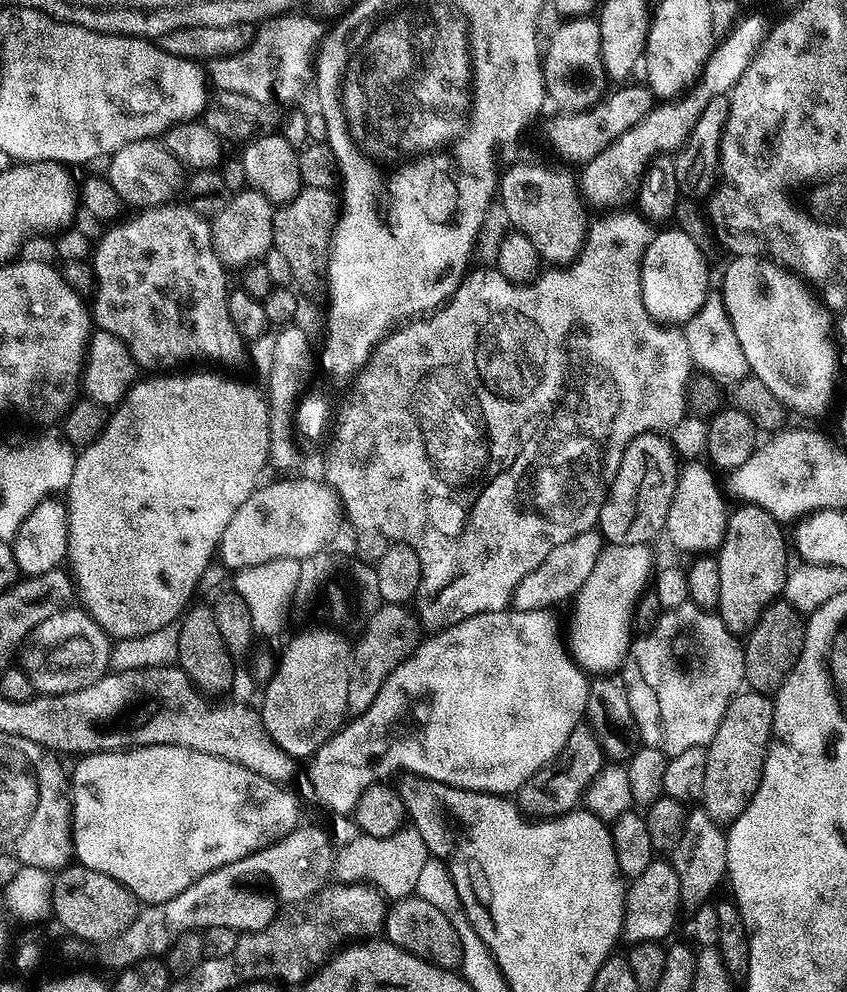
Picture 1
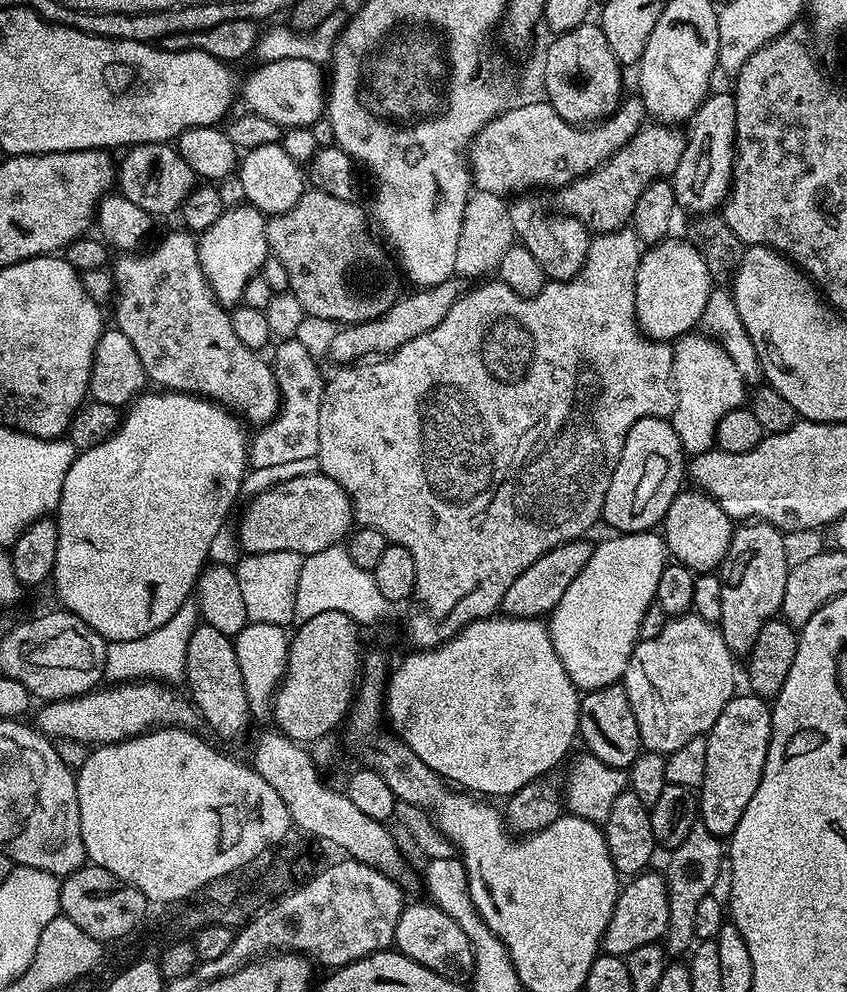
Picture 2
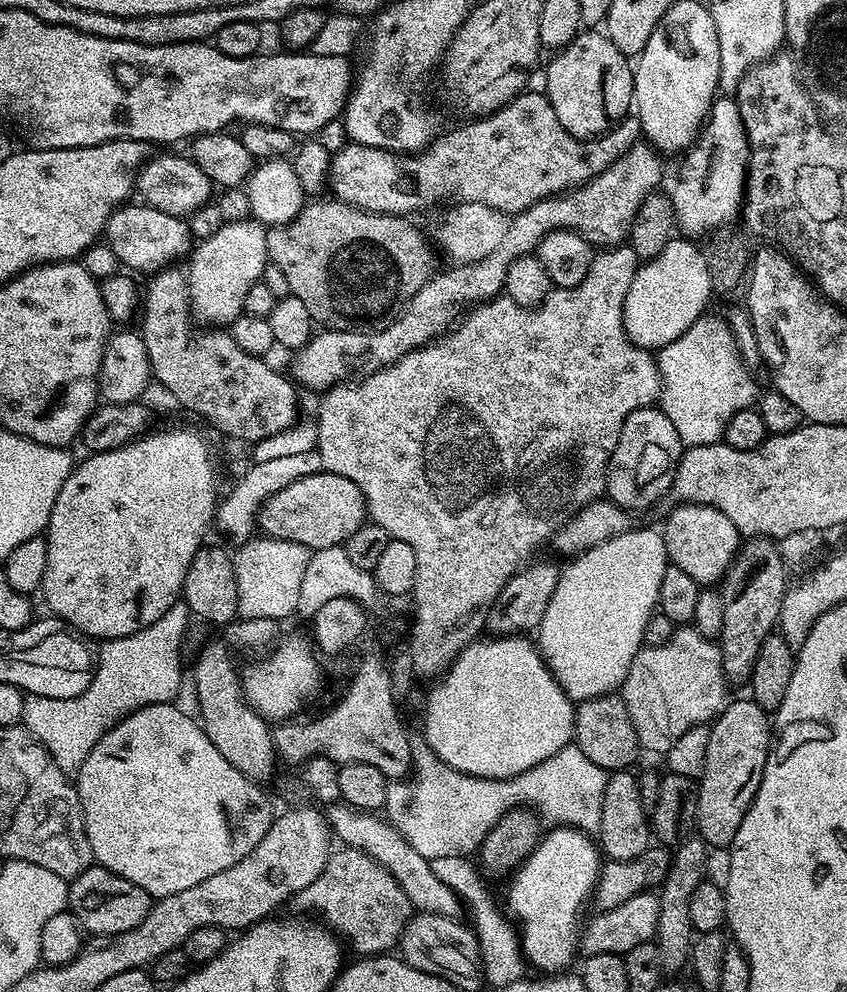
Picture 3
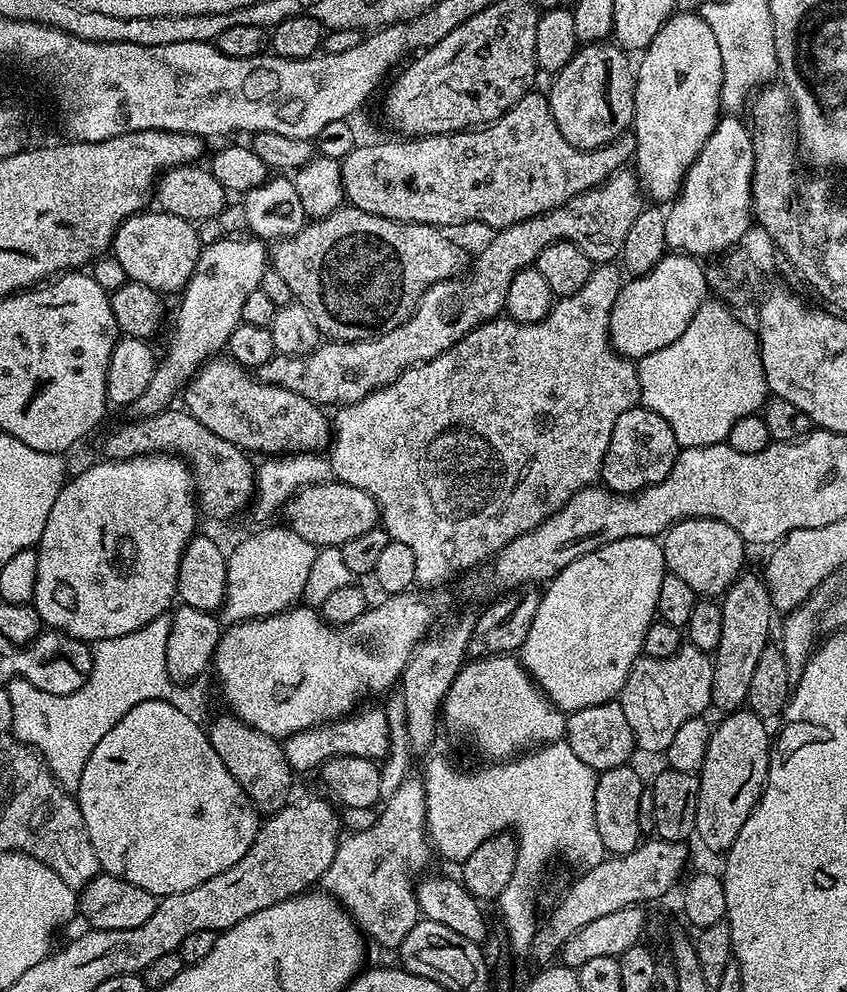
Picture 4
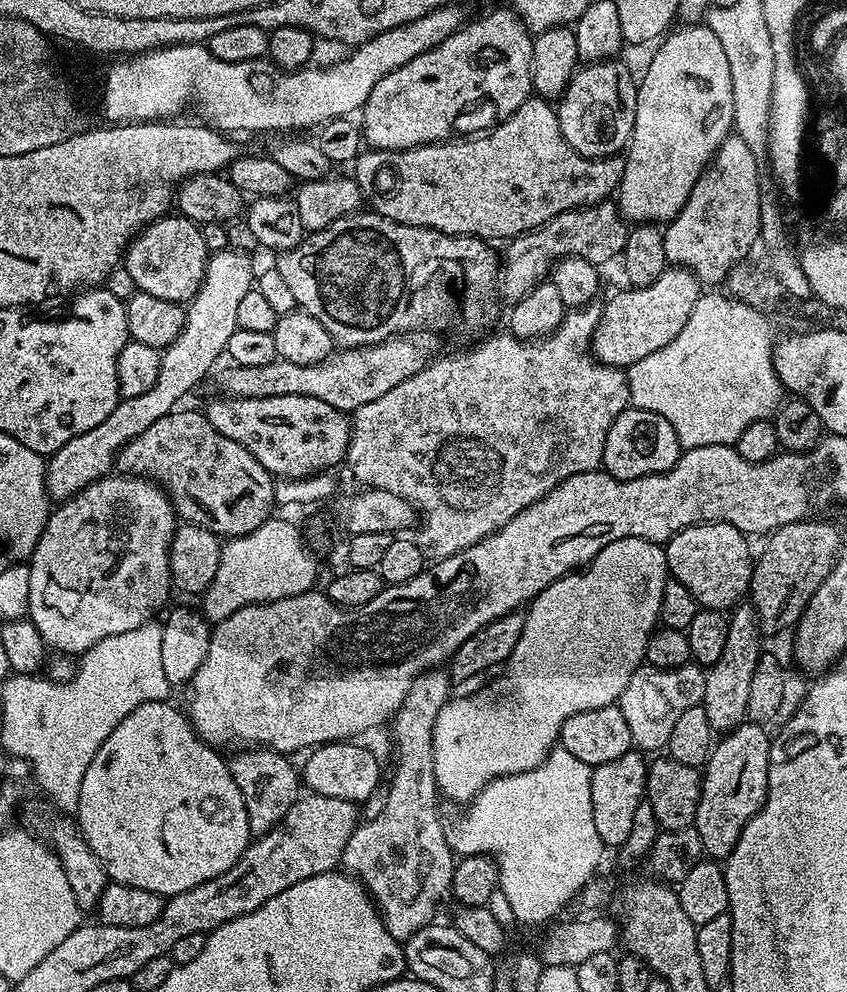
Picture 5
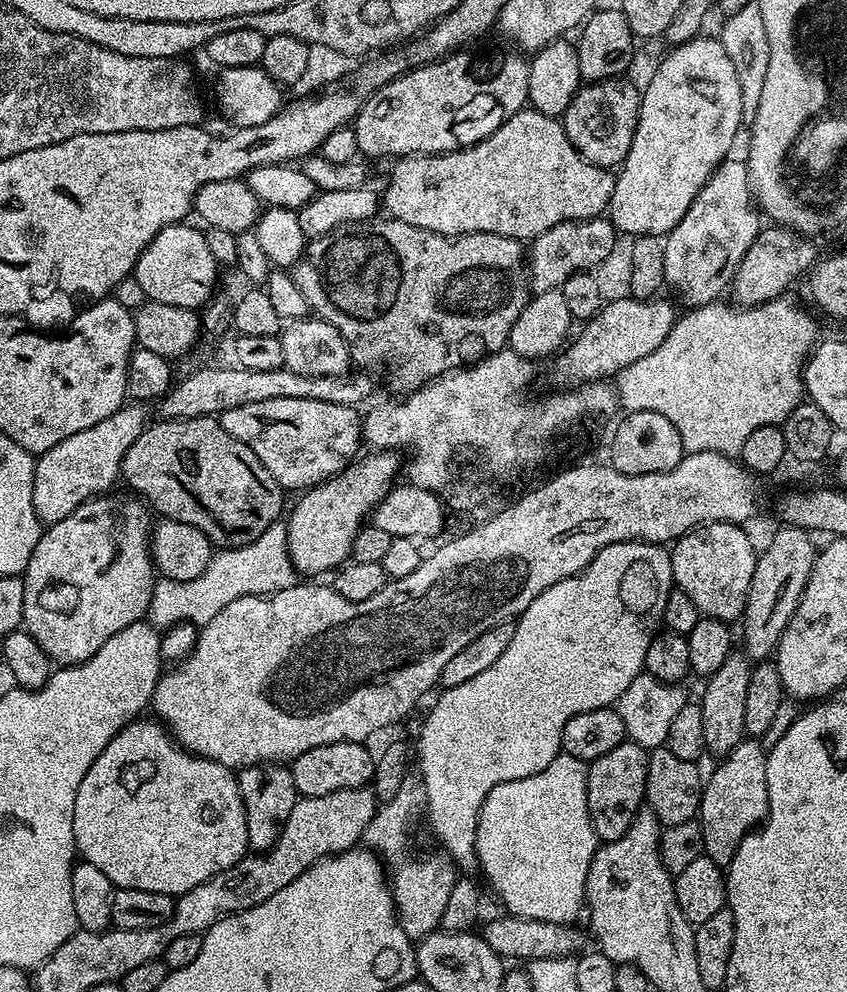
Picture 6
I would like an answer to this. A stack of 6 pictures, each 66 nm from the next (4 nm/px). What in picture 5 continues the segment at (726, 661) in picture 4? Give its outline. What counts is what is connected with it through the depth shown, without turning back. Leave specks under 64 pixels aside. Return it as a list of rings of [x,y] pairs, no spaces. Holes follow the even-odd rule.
[[[744,602],[731,609],[728,616],[728,633],[726,647],[716,664],[711,665],[706,672],[706,694],[704,709],[706,718],[710,718],[713,733],[732,732],[739,724],[748,720],[746,702],[750,698],[750,682],[754,678],[754,666],[758,666],[758,658],[762,651],[760,645],[762,629],[760,619],[756,617],[756,609],[751,603]]]

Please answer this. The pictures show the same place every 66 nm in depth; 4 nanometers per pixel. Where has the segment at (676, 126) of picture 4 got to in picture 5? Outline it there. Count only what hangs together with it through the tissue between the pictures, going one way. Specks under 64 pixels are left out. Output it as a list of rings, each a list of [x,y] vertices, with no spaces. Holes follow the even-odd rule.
[[[703,23],[680,26],[669,31],[660,46],[644,77],[638,80],[634,130],[618,189],[621,216],[636,224],[674,219],[686,206],[686,198],[690,198],[690,190],[694,190],[709,160],[734,128],[730,66],[714,30]]]

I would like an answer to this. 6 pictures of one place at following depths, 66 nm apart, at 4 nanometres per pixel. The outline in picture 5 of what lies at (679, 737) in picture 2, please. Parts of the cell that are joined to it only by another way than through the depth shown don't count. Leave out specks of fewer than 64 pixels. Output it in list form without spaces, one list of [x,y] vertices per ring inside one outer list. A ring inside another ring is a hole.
[[[695,662],[683,664],[674,670],[647,666],[636,668],[618,701],[622,715],[626,718],[626,726],[630,726],[633,745],[645,753],[652,752],[655,748],[663,749],[678,723],[678,717],[686,709],[703,704],[705,694],[706,672]]]

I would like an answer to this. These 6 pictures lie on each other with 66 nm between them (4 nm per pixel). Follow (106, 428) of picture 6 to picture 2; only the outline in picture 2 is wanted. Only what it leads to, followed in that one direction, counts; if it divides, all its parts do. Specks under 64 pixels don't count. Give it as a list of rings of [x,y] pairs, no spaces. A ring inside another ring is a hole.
[[[250,203],[239,204],[237,208],[225,208],[222,218],[210,226],[210,230],[199,233],[196,249],[200,265],[214,290],[216,300],[225,306],[236,306],[244,299],[246,282],[263,269],[270,258],[264,213]]]

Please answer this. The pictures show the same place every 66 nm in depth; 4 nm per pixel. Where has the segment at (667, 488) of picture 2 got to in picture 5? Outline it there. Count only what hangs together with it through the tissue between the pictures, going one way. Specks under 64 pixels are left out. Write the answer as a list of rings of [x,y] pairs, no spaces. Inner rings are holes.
[[[629,406],[622,414],[618,414],[618,418],[614,418],[606,434],[602,468],[616,480],[653,476],[659,472],[669,472],[678,462],[681,451],[674,426],[670,426],[670,422],[662,418],[662,414]]]

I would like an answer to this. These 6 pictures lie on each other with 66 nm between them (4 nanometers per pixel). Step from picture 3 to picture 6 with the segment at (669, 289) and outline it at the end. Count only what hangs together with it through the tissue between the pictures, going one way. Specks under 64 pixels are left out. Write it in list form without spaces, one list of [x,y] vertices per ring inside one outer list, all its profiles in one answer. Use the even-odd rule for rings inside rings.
[[[627,295],[620,300],[607,301],[599,314],[587,321],[580,333],[575,333],[576,341],[574,336],[571,343],[555,357],[552,380],[556,384],[553,385],[579,386],[594,380],[607,381],[626,370],[630,362],[638,362],[638,358],[646,358],[646,354],[658,350],[678,319],[675,306],[664,299],[634,300]]]

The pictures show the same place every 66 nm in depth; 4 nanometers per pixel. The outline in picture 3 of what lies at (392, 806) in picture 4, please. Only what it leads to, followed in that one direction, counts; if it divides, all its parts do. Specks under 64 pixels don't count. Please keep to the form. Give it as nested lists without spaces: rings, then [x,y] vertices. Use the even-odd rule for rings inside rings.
[[[347,846],[333,851],[322,874],[295,896],[295,904],[300,912],[317,912],[321,916],[317,917],[361,957],[391,953],[414,915],[412,904],[396,879],[366,853]]]

